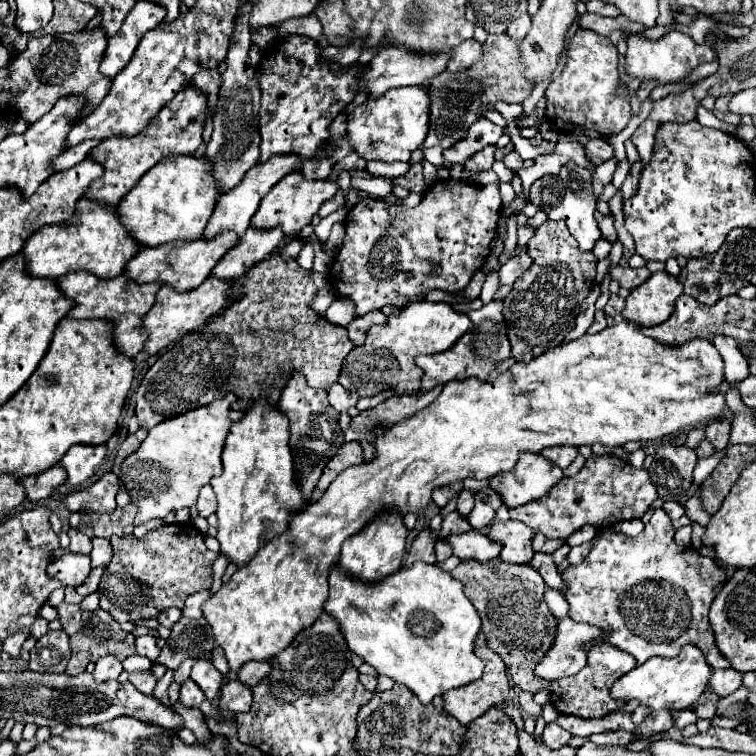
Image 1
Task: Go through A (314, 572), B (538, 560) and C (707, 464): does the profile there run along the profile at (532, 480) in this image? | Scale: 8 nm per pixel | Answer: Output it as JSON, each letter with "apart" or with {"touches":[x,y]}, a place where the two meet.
{"A":{"touches":[516,462]},"B":"apart","C":"apart"}

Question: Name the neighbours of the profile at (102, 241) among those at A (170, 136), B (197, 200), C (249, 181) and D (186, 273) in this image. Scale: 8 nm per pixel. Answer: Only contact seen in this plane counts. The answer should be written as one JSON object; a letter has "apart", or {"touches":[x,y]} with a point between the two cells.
{"A":{"touches":[98,202]},"B":{"touches":[125,229]},"C":"apart","D":{"touches":[130,259]}}

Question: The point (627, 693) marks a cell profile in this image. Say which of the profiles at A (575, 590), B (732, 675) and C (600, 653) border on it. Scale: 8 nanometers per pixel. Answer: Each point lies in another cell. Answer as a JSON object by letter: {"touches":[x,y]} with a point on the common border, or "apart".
{"A":{"touches":[679,653]},"B":{"touches":[709,680]},"C":{"touches":[615,681]}}

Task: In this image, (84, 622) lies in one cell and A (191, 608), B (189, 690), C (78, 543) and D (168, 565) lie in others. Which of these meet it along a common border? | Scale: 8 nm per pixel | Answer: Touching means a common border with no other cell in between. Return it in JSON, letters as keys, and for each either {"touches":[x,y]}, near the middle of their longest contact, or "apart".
{"A":"apart","B":"apart","C":"apart","D":{"touches":[110,614]}}

